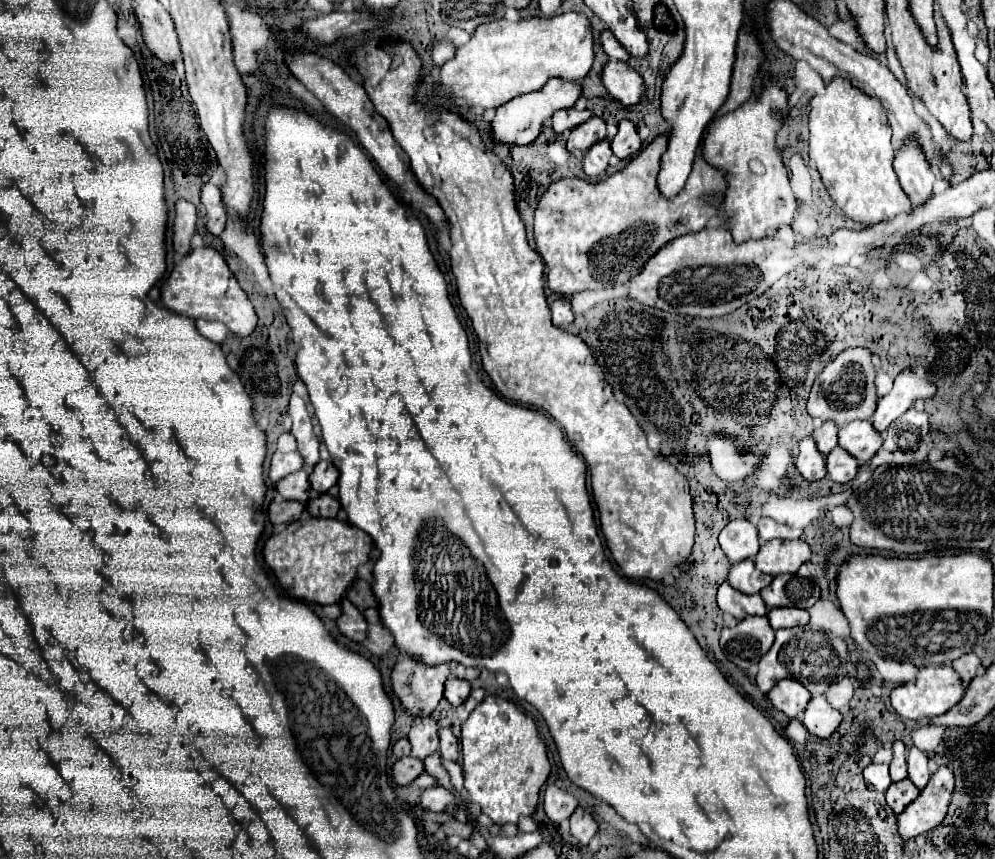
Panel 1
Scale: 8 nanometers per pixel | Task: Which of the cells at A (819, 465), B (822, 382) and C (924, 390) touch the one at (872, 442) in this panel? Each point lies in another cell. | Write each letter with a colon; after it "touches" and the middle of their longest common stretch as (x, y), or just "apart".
A: apart
B: touches (853, 420)
C: touches (875, 430)

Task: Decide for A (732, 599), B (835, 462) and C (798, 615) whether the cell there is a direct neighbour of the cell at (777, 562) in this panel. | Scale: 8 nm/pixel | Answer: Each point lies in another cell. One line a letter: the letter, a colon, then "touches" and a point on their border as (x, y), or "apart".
A: apart
B: apart
C: apart

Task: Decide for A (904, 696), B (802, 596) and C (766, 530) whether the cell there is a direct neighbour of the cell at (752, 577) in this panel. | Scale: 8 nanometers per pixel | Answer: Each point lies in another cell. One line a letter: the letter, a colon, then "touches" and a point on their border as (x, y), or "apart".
A: apart
B: touches (766, 585)
C: apart

